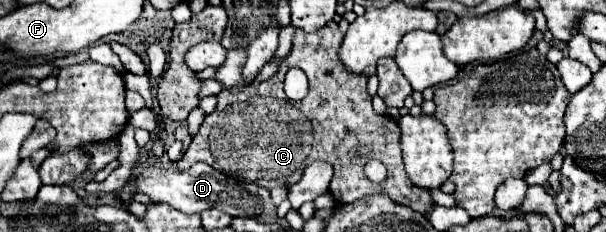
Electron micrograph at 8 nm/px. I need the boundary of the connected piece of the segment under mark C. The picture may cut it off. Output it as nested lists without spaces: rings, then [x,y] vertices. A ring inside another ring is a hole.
[[[329,21],[327,25],[323,25],[323,29],[317,29],[313,33],[305,33],[297,29],[291,53],[287,55],[287,59],[281,63],[281,69],[271,79],[249,85],[249,87],[241,87],[241,89],[223,89],[217,95],[219,101],[217,101],[215,111],[205,117],[205,121],[199,127],[199,133],[193,137],[189,149],[181,157],[181,169],[189,169],[193,163],[205,161],[227,175],[233,175],[233,177],[247,175],[247,181],[253,181],[253,183],[263,181],[263,187],[273,189],[273,187],[281,187],[281,185],[289,187],[297,183],[305,167],[321,159],[321,161],[331,163],[335,169],[335,175],[329,185],[329,193],[337,201],[351,203],[373,193],[385,193],[393,201],[405,203],[411,209],[427,215],[429,209],[433,207],[433,201],[431,201],[429,191],[413,185],[405,173],[401,145],[399,145],[401,129],[389,115],[379,115],[373,111],[371,95],[367,95],[367,77],[353,75],[345,69],[345,65],[341,65],[341,59],[339,59],[341,41],[343,41],[343,33],[339,31],[339,25],[335,21]],[[289,67],[299,67],[301,71],[305,71],[309,79],[309,93],[303,101],[297,101],[297,103],[287,101],[283,95],[283,77]],[[363,143],[369,145],[370,152],[367,157],[380,160],[387,167],[387,179],[382,183],[373,183],[363,175],[365,159],[357,157],[357,145],[363,145]]]

